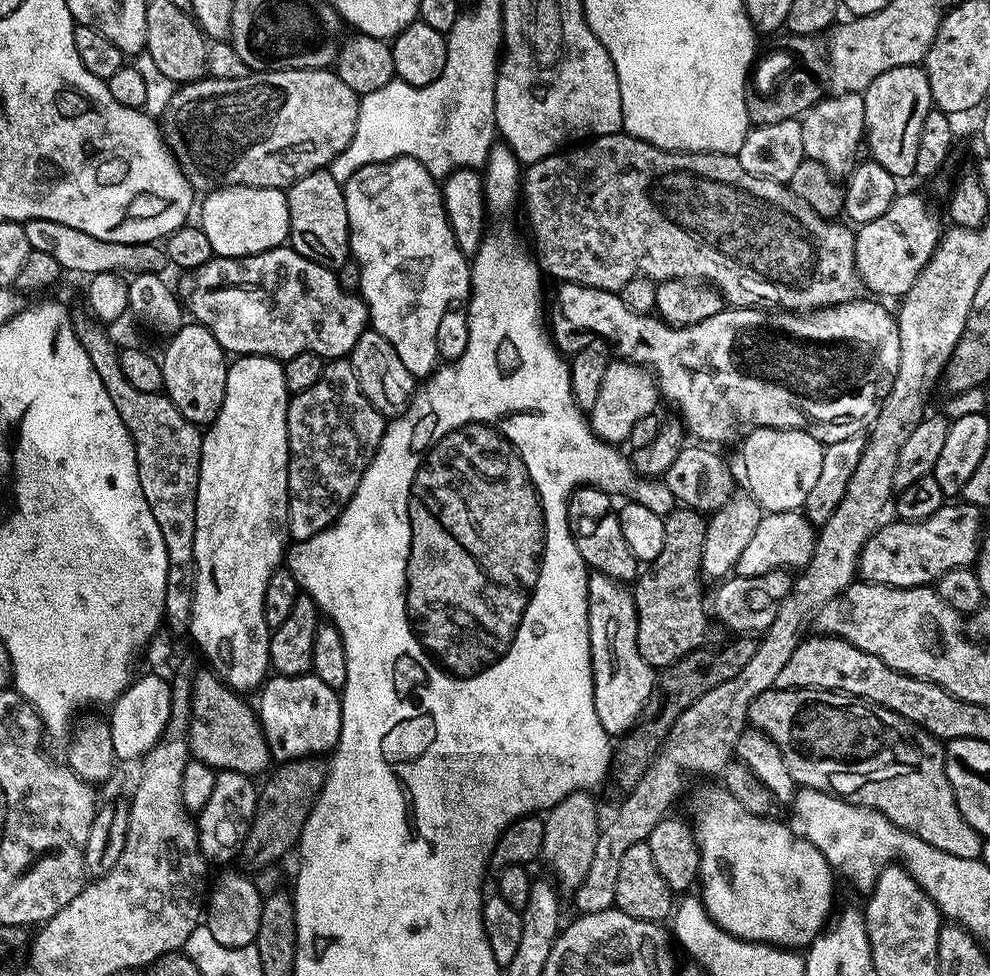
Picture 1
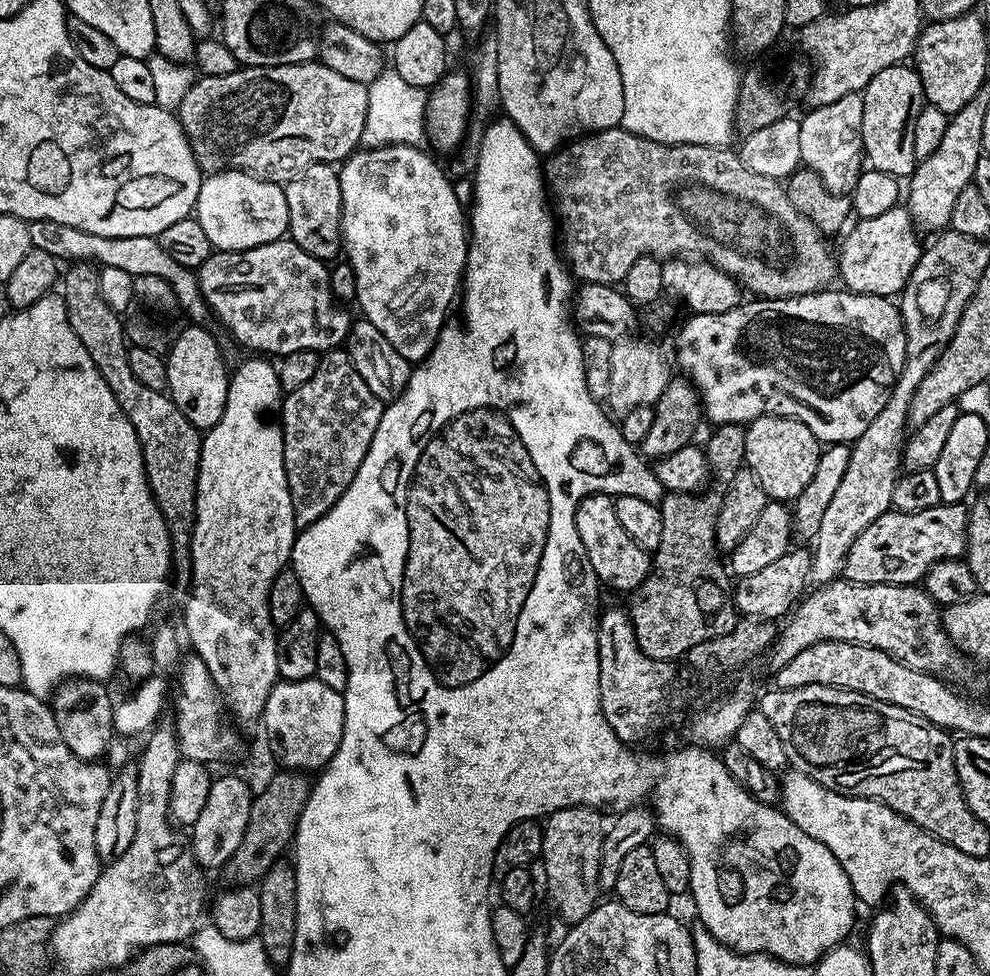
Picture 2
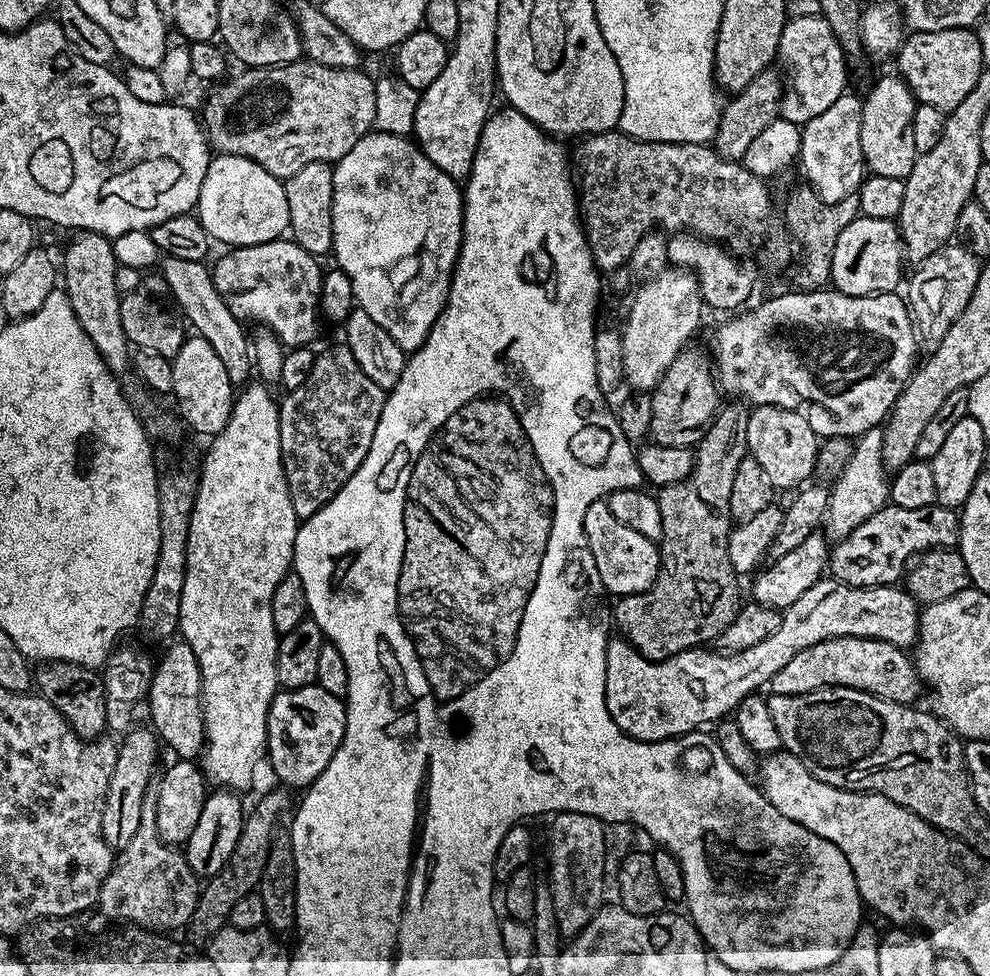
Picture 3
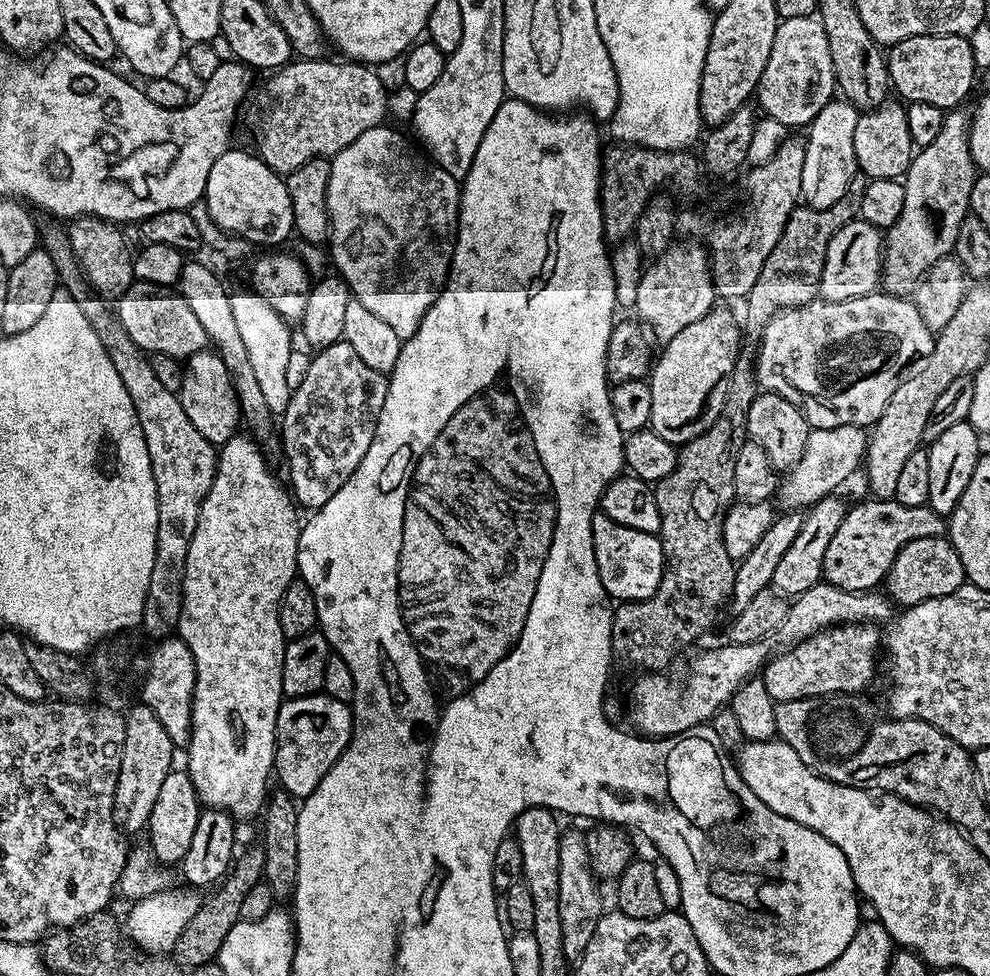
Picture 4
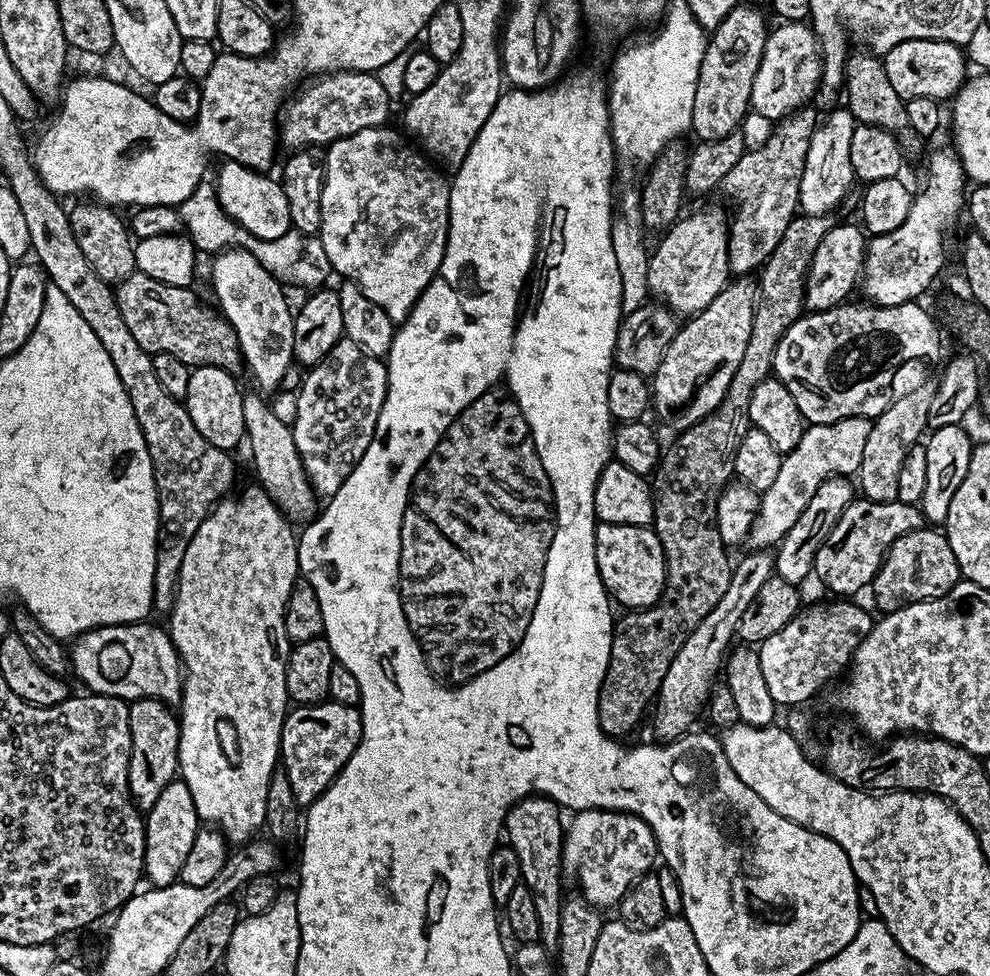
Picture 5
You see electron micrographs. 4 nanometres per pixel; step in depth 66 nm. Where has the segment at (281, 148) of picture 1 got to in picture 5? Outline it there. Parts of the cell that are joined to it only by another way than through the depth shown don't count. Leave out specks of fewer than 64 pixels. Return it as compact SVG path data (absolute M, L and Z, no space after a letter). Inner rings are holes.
M329 72L305 83L301 92L283 105L279 143L288 150L327 146L338 138L358 134L358 130L387 125L388 92L380 78L371 72Z

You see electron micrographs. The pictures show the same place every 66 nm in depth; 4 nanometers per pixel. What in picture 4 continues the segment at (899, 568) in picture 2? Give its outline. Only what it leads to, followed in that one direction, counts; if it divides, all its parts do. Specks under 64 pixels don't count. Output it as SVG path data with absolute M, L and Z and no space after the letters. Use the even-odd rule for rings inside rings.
M895 498L867 499L845 511L838 530L834 530L834 538L830 538L830 546L826 546L823 579L847 592L867 592L883 585L898 550L906 542L944 536L946 532L945 517L927 504L902 506Z

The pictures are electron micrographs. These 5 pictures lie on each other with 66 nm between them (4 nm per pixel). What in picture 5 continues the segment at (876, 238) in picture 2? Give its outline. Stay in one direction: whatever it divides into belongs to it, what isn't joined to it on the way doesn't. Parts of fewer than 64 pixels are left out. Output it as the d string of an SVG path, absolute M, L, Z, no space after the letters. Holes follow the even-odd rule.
M833 223L826 238L822 238L818 244L804 282L804 303L811 311L821 312L845 303L851 297L848 295L851 294L852 287L861 283L868 240L865 229L859 223L856 224Z

